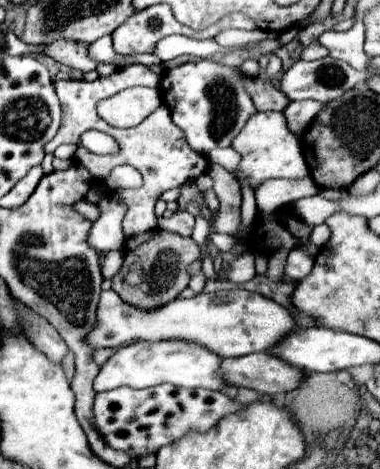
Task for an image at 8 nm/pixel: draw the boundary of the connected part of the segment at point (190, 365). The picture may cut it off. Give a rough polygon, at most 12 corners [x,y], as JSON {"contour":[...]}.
{"contour":[[183,341],[135,343],[93,389],[161,383],[219,391],[221,357]]}

